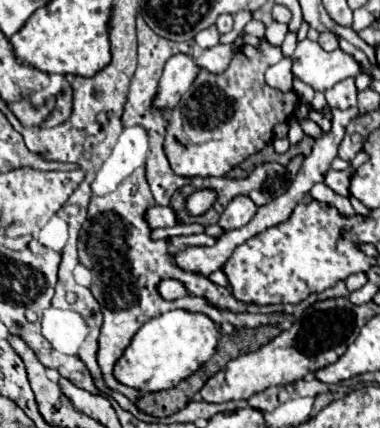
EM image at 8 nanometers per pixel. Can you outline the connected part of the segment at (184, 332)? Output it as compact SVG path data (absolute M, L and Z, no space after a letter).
M172 310L148 320L132 338L114 366L114 378L138 392L160 392L174 388L180 380L194 374L214 352L220 328L204 314Z

